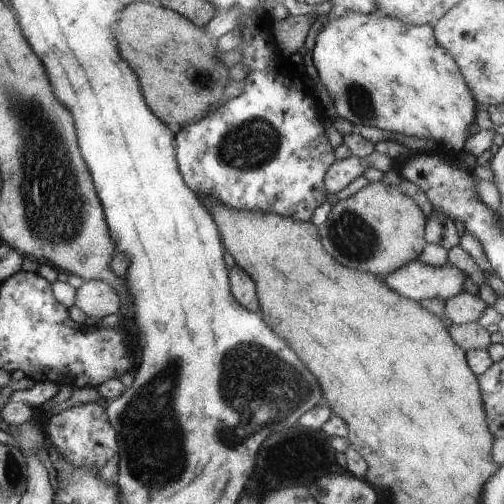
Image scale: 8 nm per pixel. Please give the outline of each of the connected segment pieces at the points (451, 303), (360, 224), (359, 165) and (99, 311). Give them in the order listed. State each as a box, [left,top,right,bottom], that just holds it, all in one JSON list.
[[444,291,488,324],[319,181,427,277],[325,155,369,194],[75,279,121,320]]

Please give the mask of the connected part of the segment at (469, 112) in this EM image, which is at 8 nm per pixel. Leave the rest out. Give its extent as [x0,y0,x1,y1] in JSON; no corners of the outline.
[312,9,478,154]

